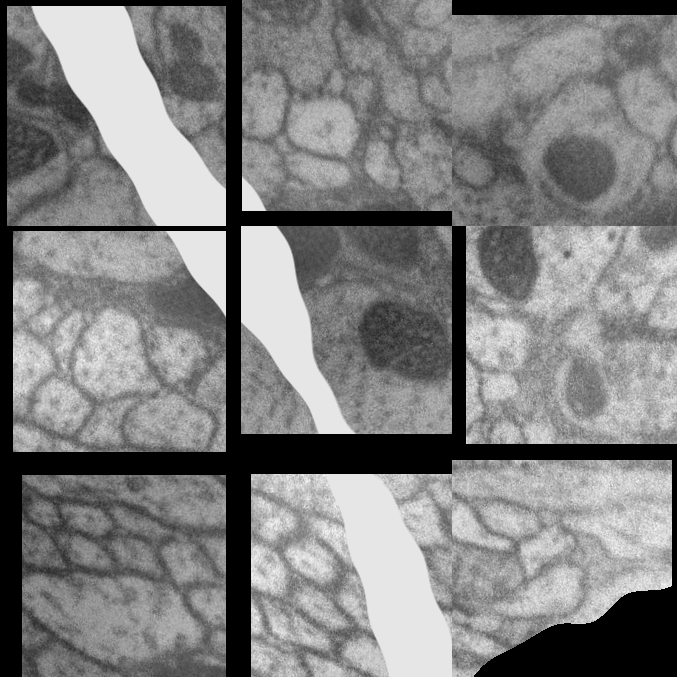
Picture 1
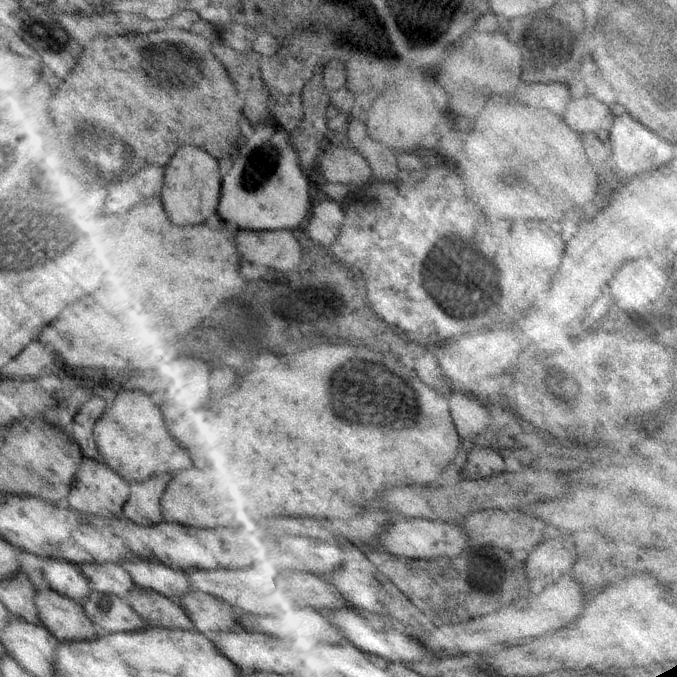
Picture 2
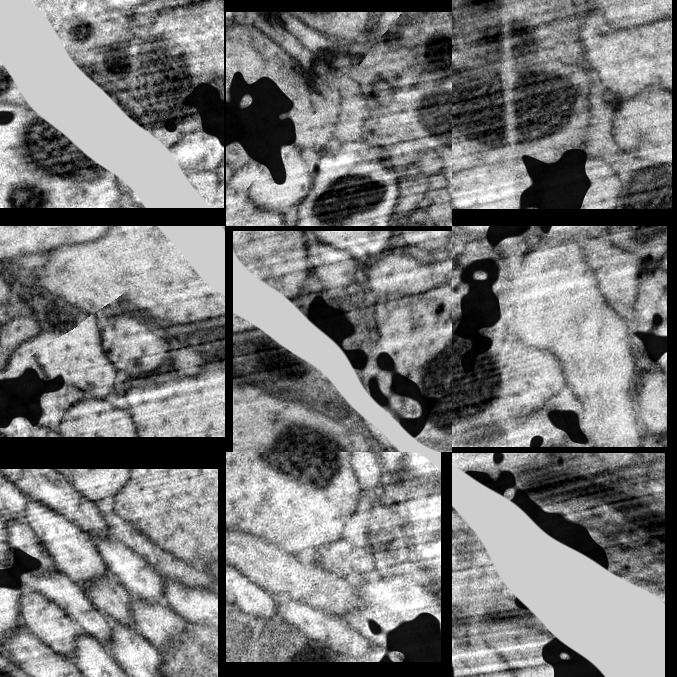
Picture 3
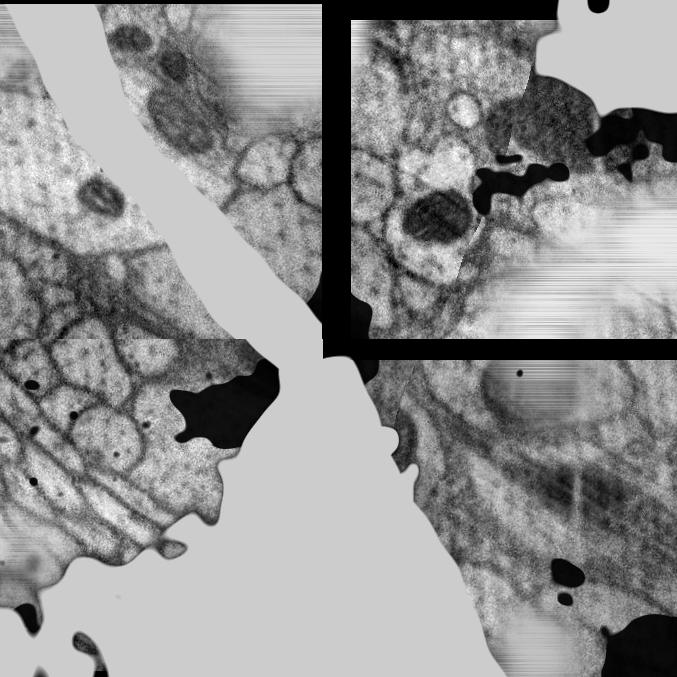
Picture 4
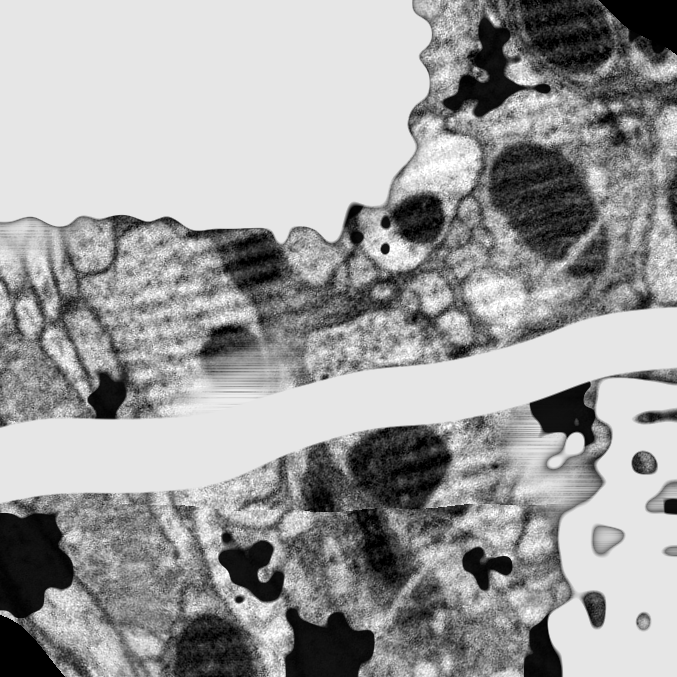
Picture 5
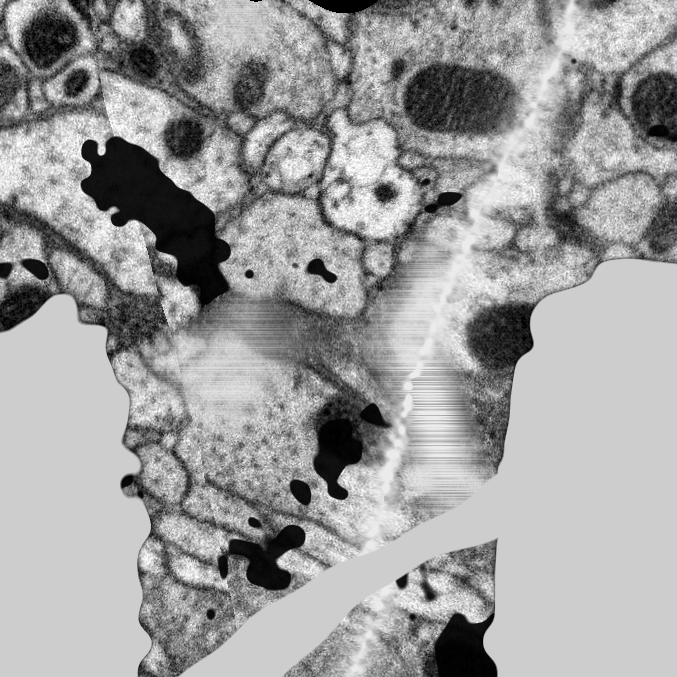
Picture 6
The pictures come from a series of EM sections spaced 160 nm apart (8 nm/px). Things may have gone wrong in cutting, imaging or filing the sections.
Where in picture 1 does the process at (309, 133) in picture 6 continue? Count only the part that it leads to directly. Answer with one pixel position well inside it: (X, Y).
(257, 111)

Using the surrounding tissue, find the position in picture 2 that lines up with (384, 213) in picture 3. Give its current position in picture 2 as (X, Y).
(305, 159)

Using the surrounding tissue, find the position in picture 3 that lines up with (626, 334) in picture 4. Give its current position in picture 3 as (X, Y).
(543, 311)

